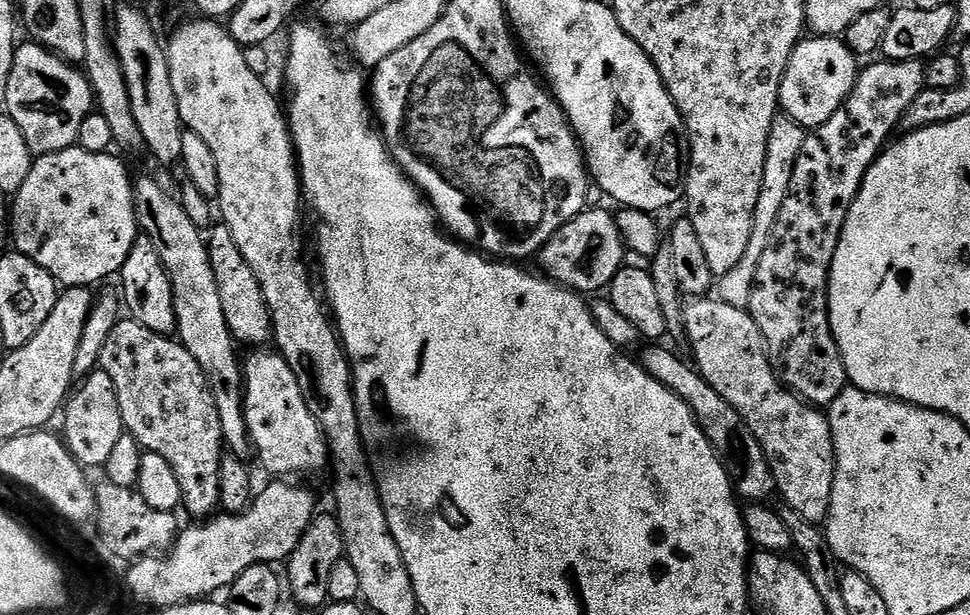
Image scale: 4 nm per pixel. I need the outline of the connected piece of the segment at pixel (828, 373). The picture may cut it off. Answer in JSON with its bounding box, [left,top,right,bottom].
[746,58,926,410]

